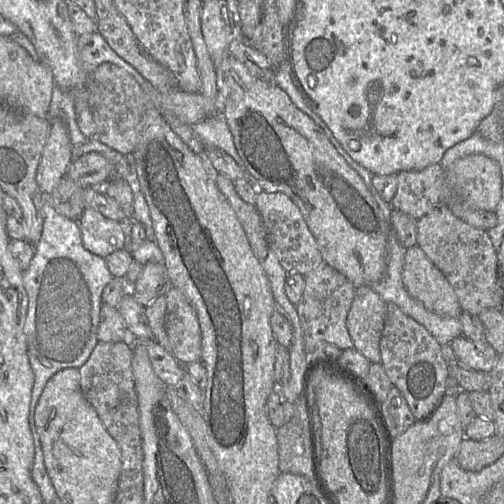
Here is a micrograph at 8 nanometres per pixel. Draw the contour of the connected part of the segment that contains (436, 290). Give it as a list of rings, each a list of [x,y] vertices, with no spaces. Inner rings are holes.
[[[419,246],[408,247],[405,252],[402,281],[408,293],[429,311],[459,317],[462,309],[453,287]]]

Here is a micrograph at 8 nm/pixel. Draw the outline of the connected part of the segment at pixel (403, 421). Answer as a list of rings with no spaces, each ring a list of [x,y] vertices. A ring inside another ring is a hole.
[[[395,386],[391,387],[382,403],[382,412],[393,437],[400,435],[416,422],[406,399]]]

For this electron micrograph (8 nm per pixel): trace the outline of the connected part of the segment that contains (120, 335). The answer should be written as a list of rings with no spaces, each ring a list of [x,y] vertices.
[[[102,303],[97,330],[99,342],[125,342],[134,345],[137,338],[127,330],[127,326],[117,307]]]

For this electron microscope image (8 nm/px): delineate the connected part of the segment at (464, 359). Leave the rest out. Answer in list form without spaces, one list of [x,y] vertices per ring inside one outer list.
[[[462,334],[455,337],[450,345],[457,361],[473,370],[490,373],[498,358],[497,352],[486,339],[472,341]]]

